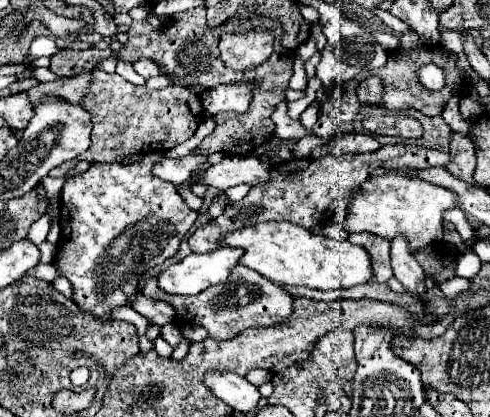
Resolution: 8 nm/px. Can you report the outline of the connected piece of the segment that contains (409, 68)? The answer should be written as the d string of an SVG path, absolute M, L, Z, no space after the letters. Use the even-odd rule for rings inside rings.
M429 45L429 47L421 47L421 49L395 49L389 53L389 59L387 59L387 65L381 67L377 71L377 77L381 77L383 81L383 107L389 109L389 111L405 111L405 109L417 109L421 111L423 115L427 117L435 117L435 115L441 115L445 103L449 101L453 89L459 91L461 95L465 93L467 89L467 77L461 69L457 69L455 61L457 61L457 55L451 53L449 57L445 55L447 51L441 47L441 45ZM427 63L435 63L439 65L447 75L445 75L445 83L449 83L449 89L441 89L441 91L429 91L427 87L421 85L419 77L417 77L417 71L427 65Z

